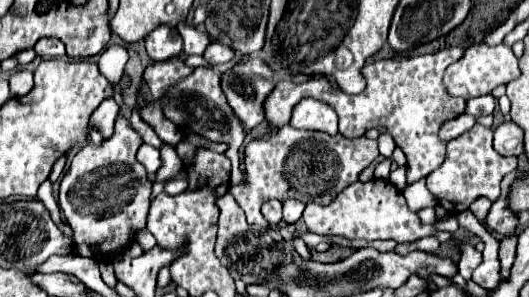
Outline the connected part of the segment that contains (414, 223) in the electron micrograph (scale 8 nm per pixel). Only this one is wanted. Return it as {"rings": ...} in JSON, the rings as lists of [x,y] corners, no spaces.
{"rings":[[[369,180],[367,184],[355,182],[347,186],[343,192],[339,192],[331,204],[317,204],[309,202],[303,220],[309,228],[309,232],[323,234],[323,236],[345,236],[349,240],[353,238],[365,238],[365,240],[395,240],[399,244],[415,242],[425,236],[435,236],[441,242],[450,241],[453,234],[437,230],[435,224],[423,224],[415,212],[409,210],[407,200],[403,198],[403,192],[393,186],[389,180]]]}

